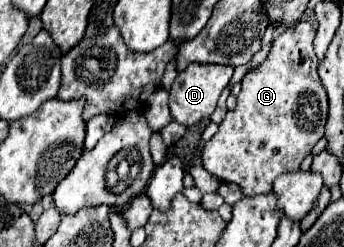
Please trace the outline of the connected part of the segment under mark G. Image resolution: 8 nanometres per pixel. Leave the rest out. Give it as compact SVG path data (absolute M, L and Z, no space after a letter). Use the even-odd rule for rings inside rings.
M296 22L274 40L270 54L258 68L258 72L250 72L242 78L242 92L238 94L236 108L228 110L224 122L218 126L218 132L212 140L206 142L202 150L204 168L220 182L238 184L244 196L270 194L274 178L282 172L292 172L300 168L302 160L312 152L314 144L324 136L328 98L318 78L318 58L312 46L314 34L316 28L310 22Z

